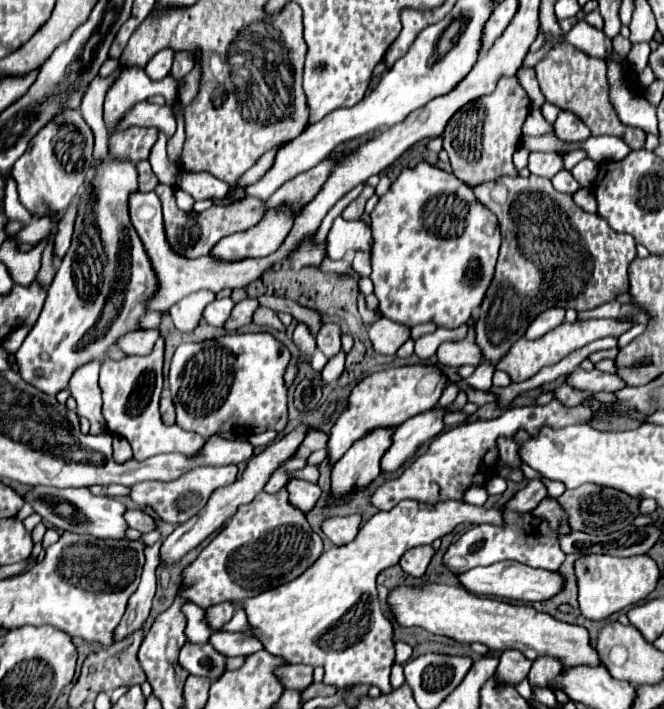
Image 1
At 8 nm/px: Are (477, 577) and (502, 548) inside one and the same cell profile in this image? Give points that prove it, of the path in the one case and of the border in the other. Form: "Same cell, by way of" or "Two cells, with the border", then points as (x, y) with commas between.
Two cells, with the border (456, 575), (460, 572), (470, 571), (472, 568), (491, 566), (499, 561), (516, 561), (532, 568), (539, 568), (550, 572), (558, 571)

